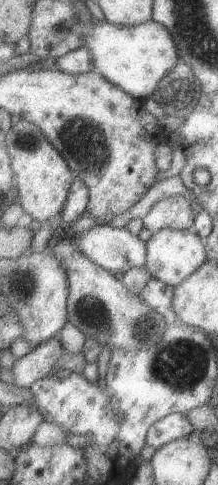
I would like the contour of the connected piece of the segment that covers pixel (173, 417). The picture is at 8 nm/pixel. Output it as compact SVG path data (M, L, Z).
M172 413L150 427L147 444L160 450L175 440L194 437L195 432L185 413Z

